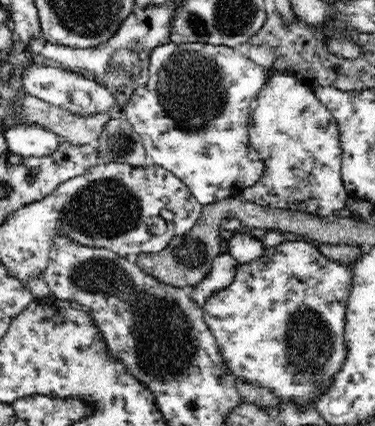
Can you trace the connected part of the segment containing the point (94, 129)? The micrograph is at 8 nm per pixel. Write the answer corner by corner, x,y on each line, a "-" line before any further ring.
23,94
23,109
19,107
19,117
25,117
30,124
40,125
55,133
63,141
73,145
96,144
104,125
122,113
123,108
115,103
109,111
95,115
75,115
66,109
47,103
37,97

